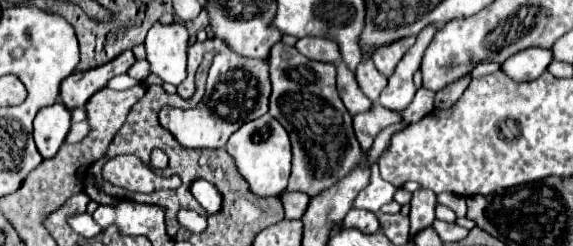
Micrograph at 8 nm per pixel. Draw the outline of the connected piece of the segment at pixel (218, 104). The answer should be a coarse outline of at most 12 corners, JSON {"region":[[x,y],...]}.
{"region":[[224,40],[196,108],[164,106],[160,124],[186,148],[224,148],[268,112],[268,60]]}

